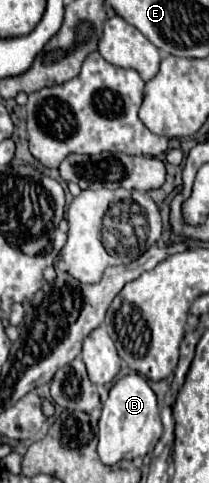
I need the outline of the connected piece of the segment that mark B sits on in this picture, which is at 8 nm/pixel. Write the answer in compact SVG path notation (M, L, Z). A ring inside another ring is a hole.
M130 373L112 385L98 427L98 455L104 465L116 465L122 459L144 457L158 443L162 437L160 409L156 403L156 393L142 375Z

